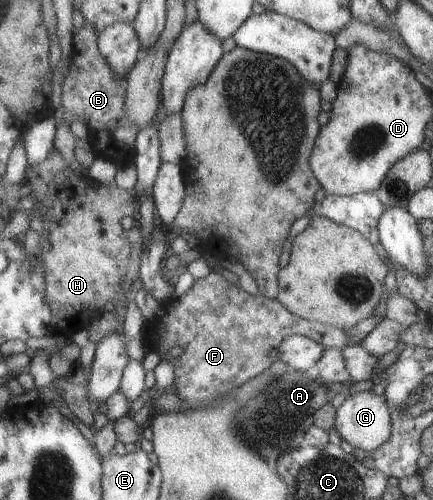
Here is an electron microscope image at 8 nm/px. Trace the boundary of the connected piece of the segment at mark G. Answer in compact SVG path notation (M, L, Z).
M373 391L349 392L336 414L336 430L341 438L353 448L364 451L376 451L392 435L392 416L386 395L377 395Z

